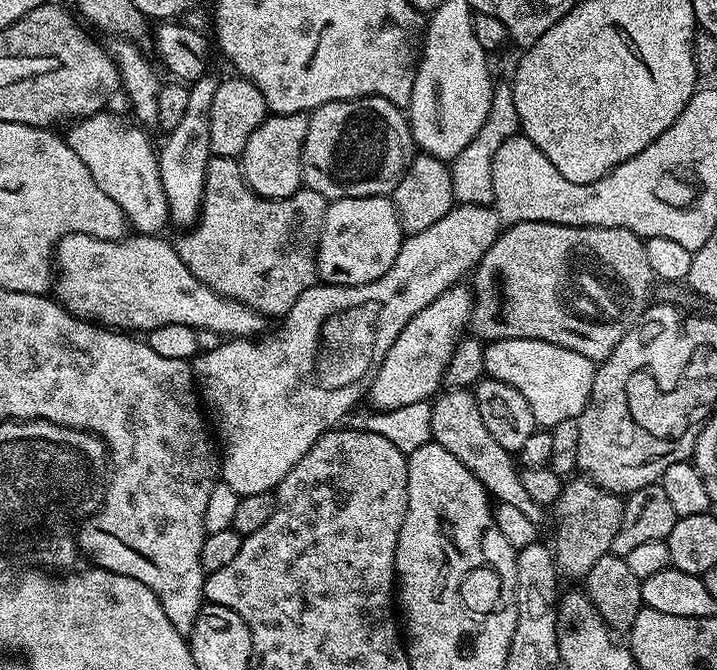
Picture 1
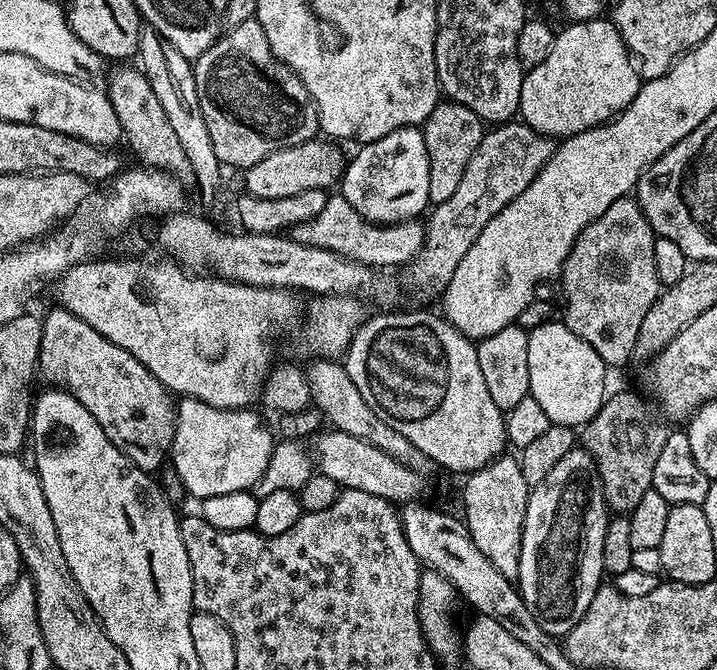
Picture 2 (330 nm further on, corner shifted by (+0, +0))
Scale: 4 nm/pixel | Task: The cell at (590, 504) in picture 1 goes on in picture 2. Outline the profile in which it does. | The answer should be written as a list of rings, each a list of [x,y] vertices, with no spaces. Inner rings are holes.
[[[616,392],[605,399],[592,421],[583,425],[582,447],[598,466],[604,500],[613,513],[631,512],[634,506],[638,506],[642,494],[652,491],[654,466],[658,463],[658,453],[662,446],[666,446],[669,433],[661,417],[653,412],[634,393]]]

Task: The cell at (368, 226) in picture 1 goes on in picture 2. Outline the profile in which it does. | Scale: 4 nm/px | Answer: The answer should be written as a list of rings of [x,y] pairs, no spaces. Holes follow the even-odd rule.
[[[419,127],[414,128],[399,128],[390,134],[386,134],[386,138],[378,138],[374,142],[363,145],[359,149],[360,153],[356,157],[347,161],[344,169],[343,177],[338,185],[339,195],[346,198],[346,202],[350,202],[350,206],[354,206],[354,210],[358,210],[358,214],[362,214],[362,218],[366,218],[375,224],[397,224],[403,220],[415,220],[429,207],[428,195],[430,194],[430,162],[426,154],[426,142],[424,141],[424,133]]]

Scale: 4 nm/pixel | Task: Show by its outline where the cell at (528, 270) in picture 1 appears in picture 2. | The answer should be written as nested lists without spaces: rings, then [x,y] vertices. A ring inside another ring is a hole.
[[[627,195],[578,234],[566,258],[562,277],[564,292],[568,295],[568,313],[562,316],[563,323],[578,334],[582,342],[594,346],[605,365],[632,360],[642,318],[646,318],[646,310],[650,310],[662,291],[654,270],[656,238],[646,214],[642,214],[640,203]]]

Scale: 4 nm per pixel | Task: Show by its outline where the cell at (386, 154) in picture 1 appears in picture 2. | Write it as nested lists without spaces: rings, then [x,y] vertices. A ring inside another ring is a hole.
[[[328,138],[307,140],[282,150],[274,150],[246,169],[243,191],[254,198],[290,198],[290,194],[302,194],[302,190],[328,190],[339,185],[346,167],[346,156]]]

